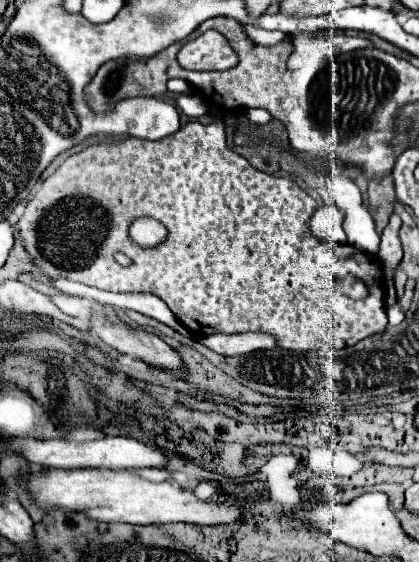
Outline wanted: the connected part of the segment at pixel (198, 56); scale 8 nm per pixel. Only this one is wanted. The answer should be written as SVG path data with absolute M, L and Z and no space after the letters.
M206 31L180 49L178 63L192 71L226 71L236 65L236 53L218 31Z

